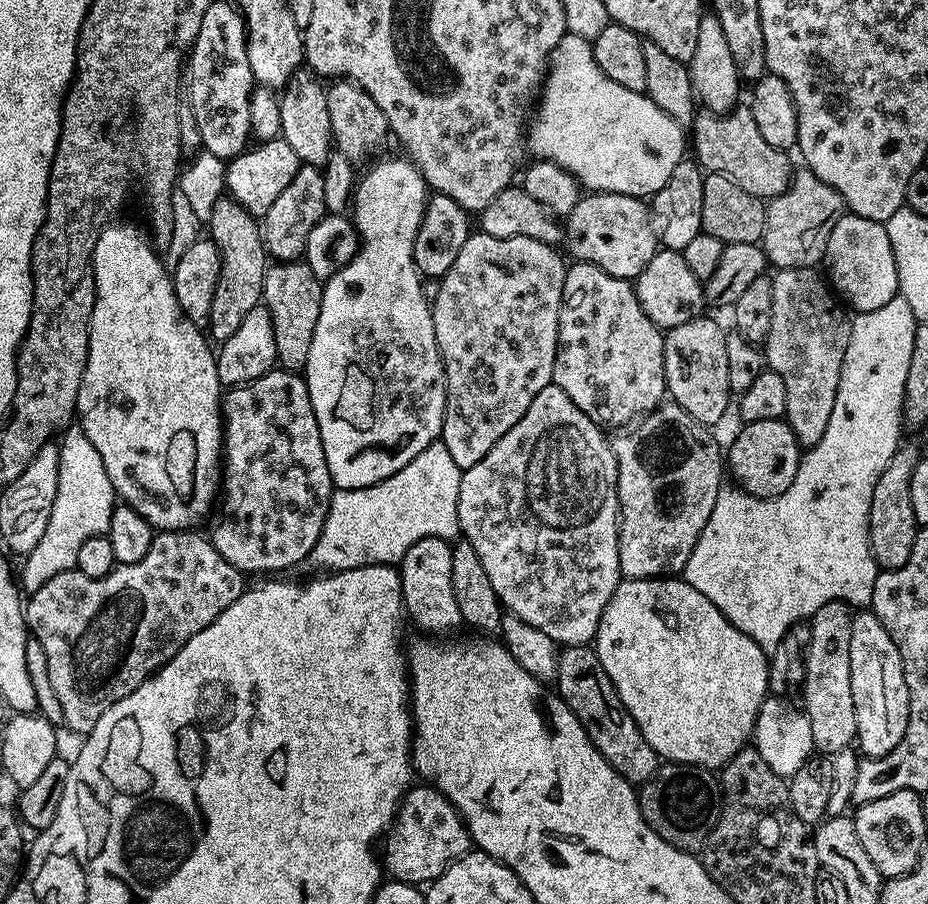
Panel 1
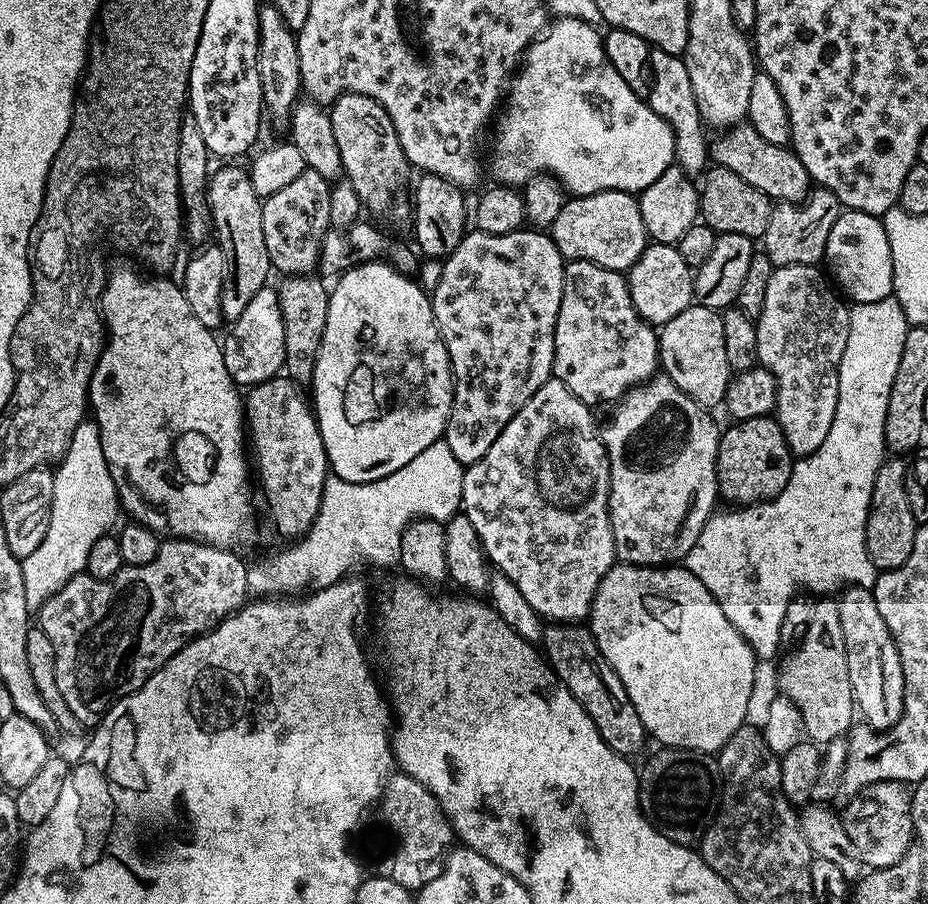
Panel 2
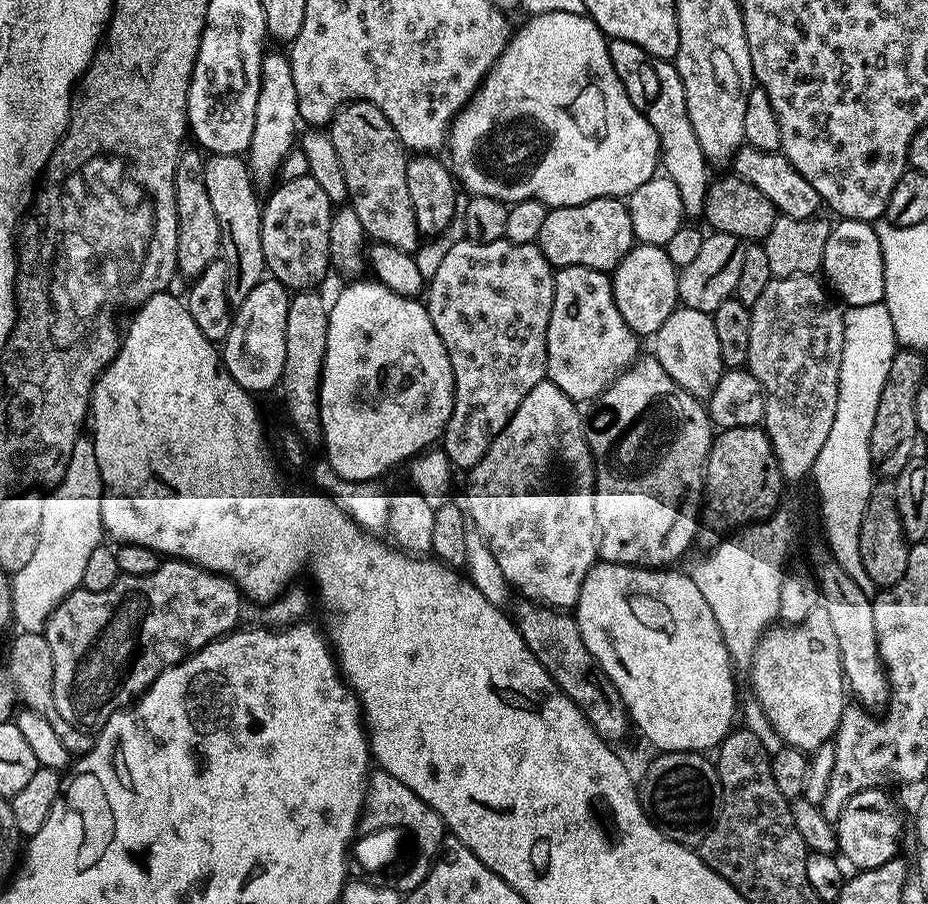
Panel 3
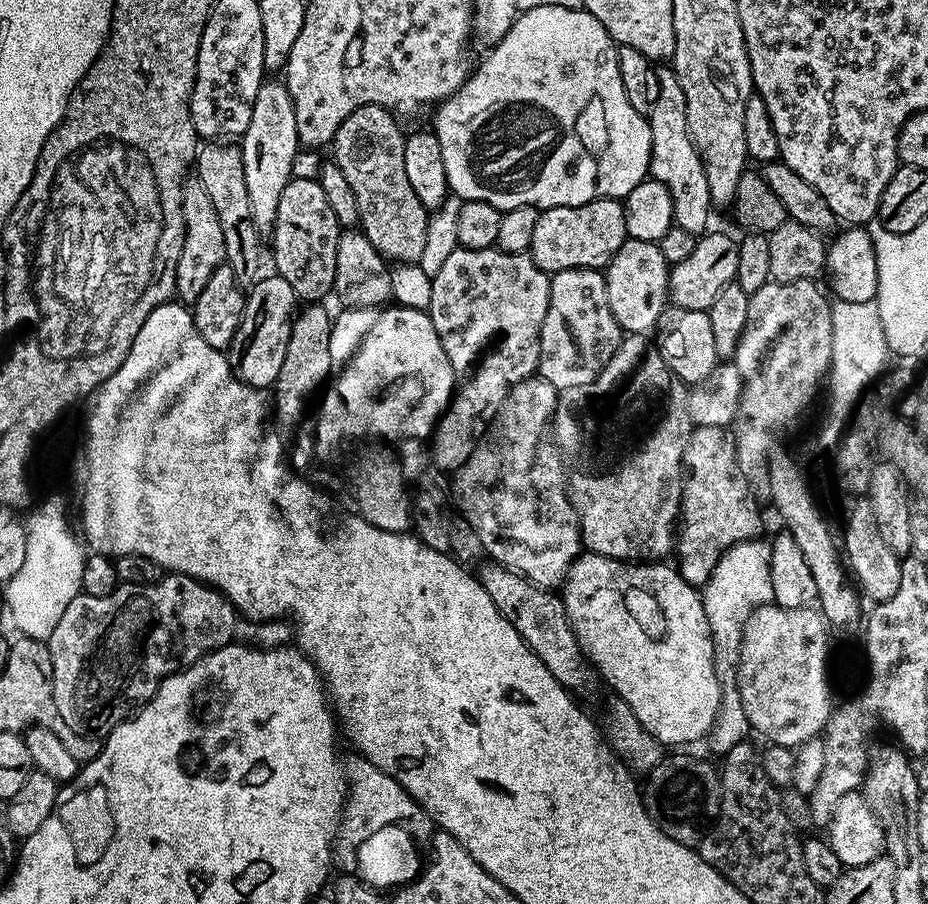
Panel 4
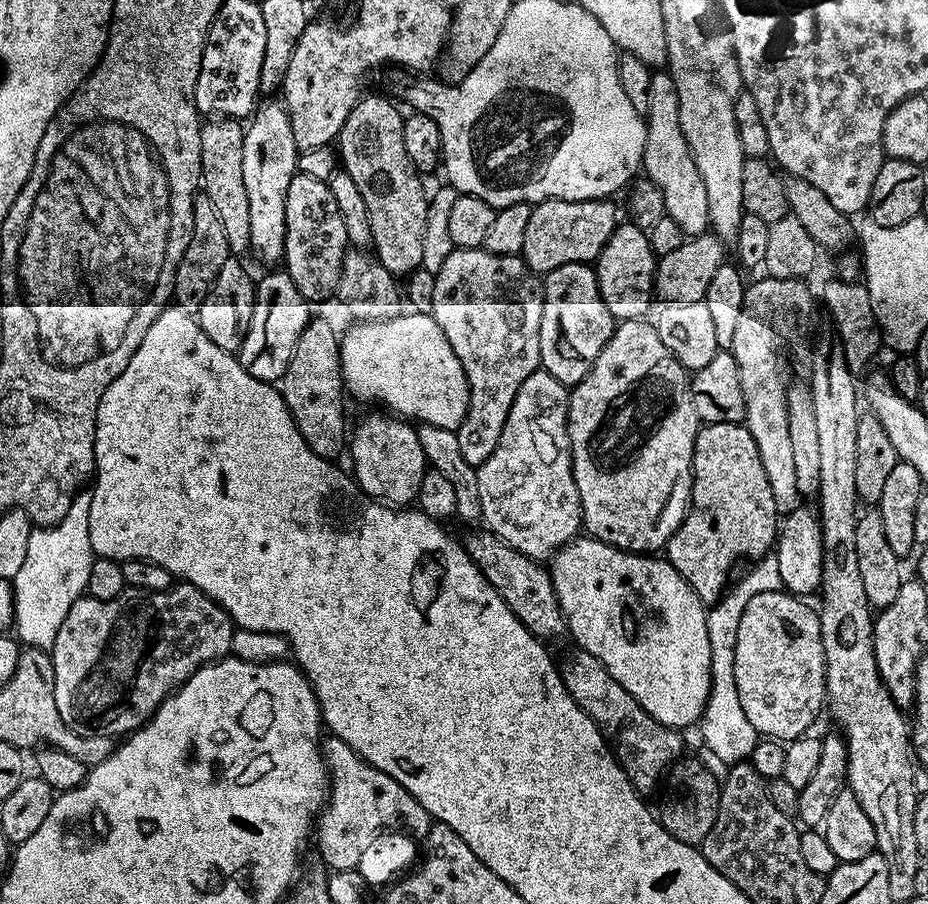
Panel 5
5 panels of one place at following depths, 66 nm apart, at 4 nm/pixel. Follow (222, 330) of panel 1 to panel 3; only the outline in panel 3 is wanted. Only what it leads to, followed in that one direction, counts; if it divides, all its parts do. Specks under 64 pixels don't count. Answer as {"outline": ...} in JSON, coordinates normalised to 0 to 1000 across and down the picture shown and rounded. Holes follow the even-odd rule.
{"outline":[[[225,171],[220,179],[222,215],[226,215],[226,228],[231,228],[231,241],[235,241],[239,258],[239,288],[246,298],[244,330],[247,337],[258,338],[265,334],[269,321],[286,309],[284,282],[282,281],[281,222],[276,222],[274,200],[267,183],[259,173]]]}

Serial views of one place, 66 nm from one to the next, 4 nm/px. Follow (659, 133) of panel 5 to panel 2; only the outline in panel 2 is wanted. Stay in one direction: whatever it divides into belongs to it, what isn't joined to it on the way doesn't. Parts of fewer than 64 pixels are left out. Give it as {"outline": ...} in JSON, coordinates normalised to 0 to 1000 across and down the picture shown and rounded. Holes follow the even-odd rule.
{"outline":[[[703,53],[698,60],[698,73],[700,76],[700,96],[696,113],[705,126],[719,135],[724,145],[726,162],[728,163],[727,180],[737,191],[758,191],[765,177],[765,162],[761,155],[759,157],[761,138],[752,126],[748,113],[748,102],[744,95],[744,84],[739,82],[736,65],[726,60],[718,60],[713,55]]]}

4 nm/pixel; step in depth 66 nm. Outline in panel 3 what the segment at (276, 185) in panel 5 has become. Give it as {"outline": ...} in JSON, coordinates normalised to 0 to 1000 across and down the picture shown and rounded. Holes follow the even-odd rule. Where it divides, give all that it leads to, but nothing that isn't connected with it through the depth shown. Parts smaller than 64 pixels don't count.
{"outline":[[[290,56],[282,69],[278,117],[274,122],[274,148],[265,169],[267,189],[277,205],[292,205],[298,198],[304,179],[320,158],[319,137],[322,133],[321,106],[317,104],[317,84],[309,61],[305,56]]]}

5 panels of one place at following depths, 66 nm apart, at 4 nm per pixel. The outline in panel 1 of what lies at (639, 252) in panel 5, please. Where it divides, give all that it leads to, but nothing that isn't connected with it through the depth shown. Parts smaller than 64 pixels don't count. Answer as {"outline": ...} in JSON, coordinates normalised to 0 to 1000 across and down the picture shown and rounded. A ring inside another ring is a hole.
{"outline":[[[712,273],[705,285],[700,285],[696,299],[692,299],[692,303],[685,306],[683,317],[692,343],[696,343],[696,352],[700,352],[700,356],[705,356],[713,365],[744,356],[761,341],[758,313],[748,308],[744,294],[739,294],[736,278]]]}

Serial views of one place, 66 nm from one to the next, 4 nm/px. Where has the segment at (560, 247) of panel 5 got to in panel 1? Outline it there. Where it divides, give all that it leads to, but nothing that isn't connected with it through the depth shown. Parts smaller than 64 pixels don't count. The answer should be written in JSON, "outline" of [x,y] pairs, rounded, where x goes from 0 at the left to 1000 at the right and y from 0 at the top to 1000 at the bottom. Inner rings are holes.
{"outline":[[[665,212],[626,216],[623,228],[610,240],[610,270],[622,289],[643,292],[667,310],[684,311],[709,278],[709,260],[703,252],[700,230],[691,218]]]}

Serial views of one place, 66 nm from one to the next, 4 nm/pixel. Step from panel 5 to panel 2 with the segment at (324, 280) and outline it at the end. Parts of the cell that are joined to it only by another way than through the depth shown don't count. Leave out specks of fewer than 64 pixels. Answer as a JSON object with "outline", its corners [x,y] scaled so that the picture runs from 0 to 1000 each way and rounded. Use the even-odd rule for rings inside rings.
{"outline":[[[329,189],[313,201],[300,215],[288,218],[282,226],[282,259],[287,265],[287,281],[291,285],[294,298],[303,306],[331,305],[342,300],[342,292],[345,285],[345,273],[348,270],[349,260],[356,253],[356,201],[342,190]]]}

